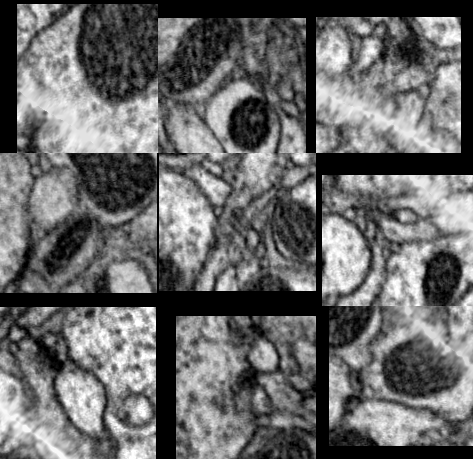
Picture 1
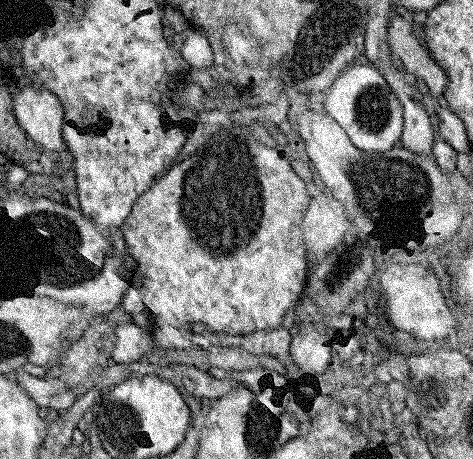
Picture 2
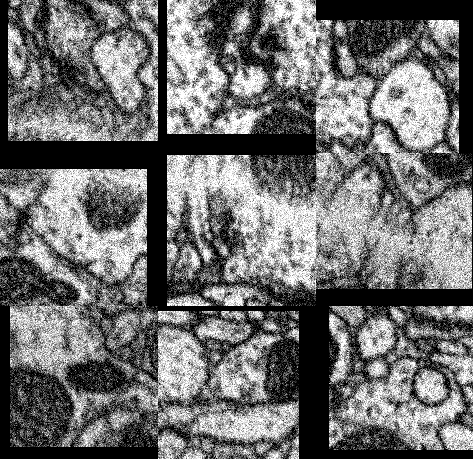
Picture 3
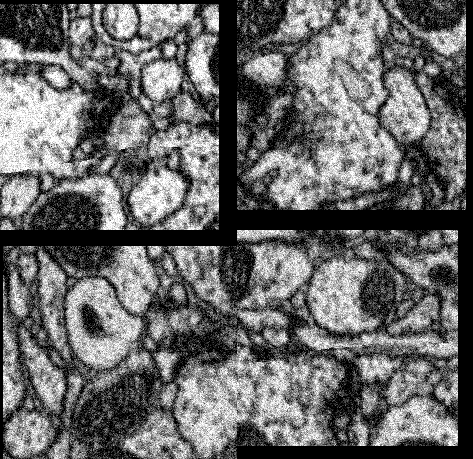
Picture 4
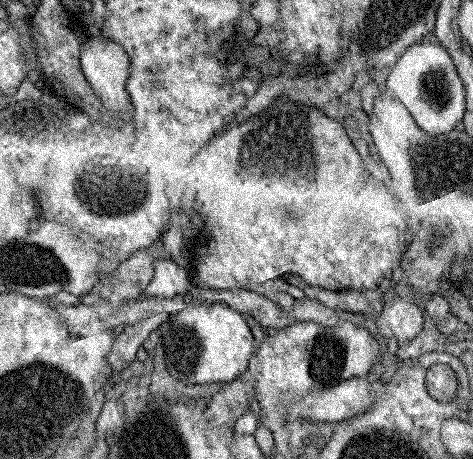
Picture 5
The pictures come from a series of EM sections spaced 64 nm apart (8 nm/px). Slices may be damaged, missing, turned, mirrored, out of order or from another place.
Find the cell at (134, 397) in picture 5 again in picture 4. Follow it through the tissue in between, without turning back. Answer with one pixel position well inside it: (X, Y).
(430, 241)

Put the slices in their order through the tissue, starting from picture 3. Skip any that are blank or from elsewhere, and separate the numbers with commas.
3, 4, 5, 2, 1

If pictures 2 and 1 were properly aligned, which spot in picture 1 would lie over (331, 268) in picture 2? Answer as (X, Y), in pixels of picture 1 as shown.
(52, 249)

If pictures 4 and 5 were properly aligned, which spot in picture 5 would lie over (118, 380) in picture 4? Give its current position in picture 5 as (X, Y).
(401, 35)

